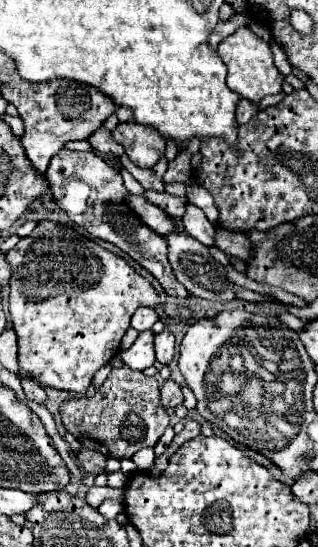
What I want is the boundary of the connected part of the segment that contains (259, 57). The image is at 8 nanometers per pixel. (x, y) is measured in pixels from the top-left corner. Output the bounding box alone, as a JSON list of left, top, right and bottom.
[217,27,283,103]

